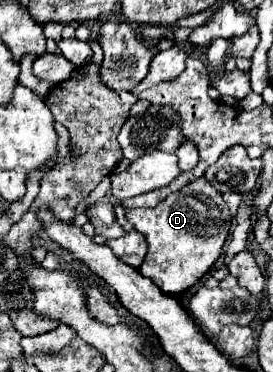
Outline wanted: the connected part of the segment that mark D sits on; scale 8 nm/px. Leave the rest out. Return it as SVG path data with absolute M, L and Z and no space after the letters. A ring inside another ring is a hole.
M205 177L171 193L151 209L125 209L127 221L145 235L149 251L139 271L169 295L179 295L195 285L219 259L231 227L231 213L219 191Z

